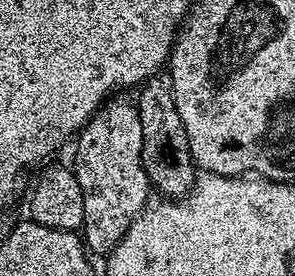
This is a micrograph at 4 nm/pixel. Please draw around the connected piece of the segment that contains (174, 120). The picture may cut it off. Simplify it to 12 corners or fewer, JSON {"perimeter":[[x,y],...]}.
{"perimeter":[[170,74],[137,94],[145,173],[160,196],[195,184]]}

